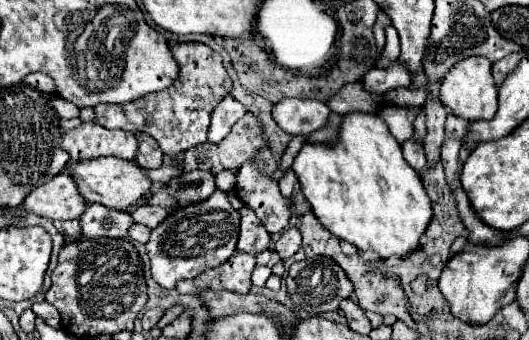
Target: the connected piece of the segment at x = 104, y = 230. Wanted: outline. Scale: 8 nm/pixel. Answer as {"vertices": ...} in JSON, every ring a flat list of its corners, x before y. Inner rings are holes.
{"vertices":[[94,203,88,205,88,211,84,211,84,215,80,217,80,223,82,223,82,235,86,239,96,239,96,237,126,239,130,227,134,225,134,219,126,211,108,209]]}

